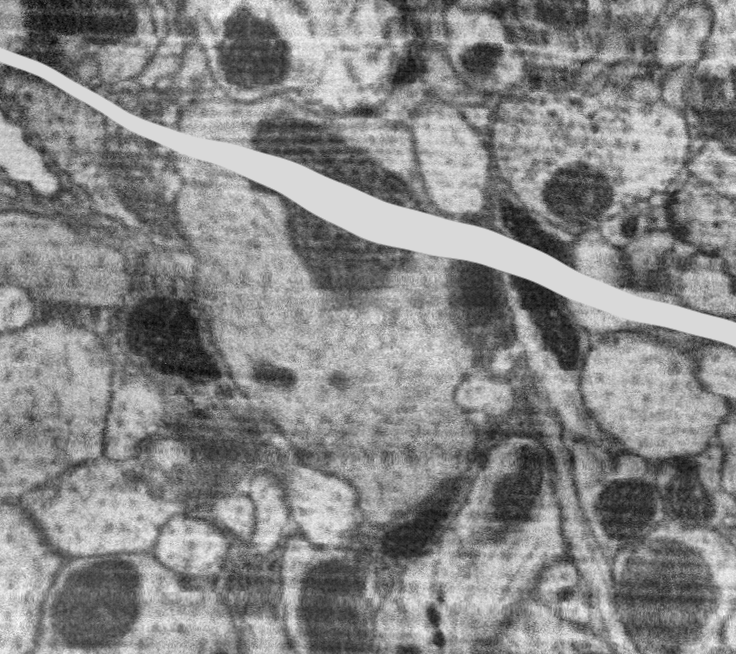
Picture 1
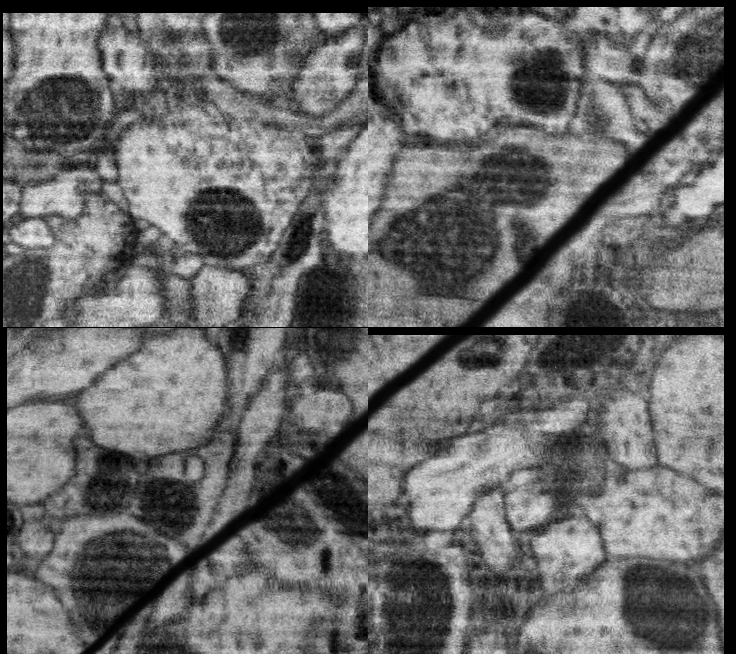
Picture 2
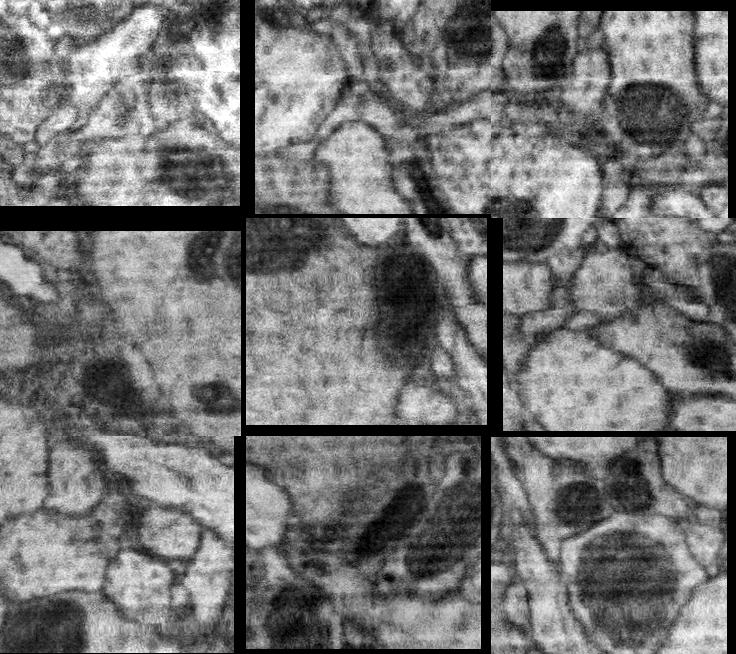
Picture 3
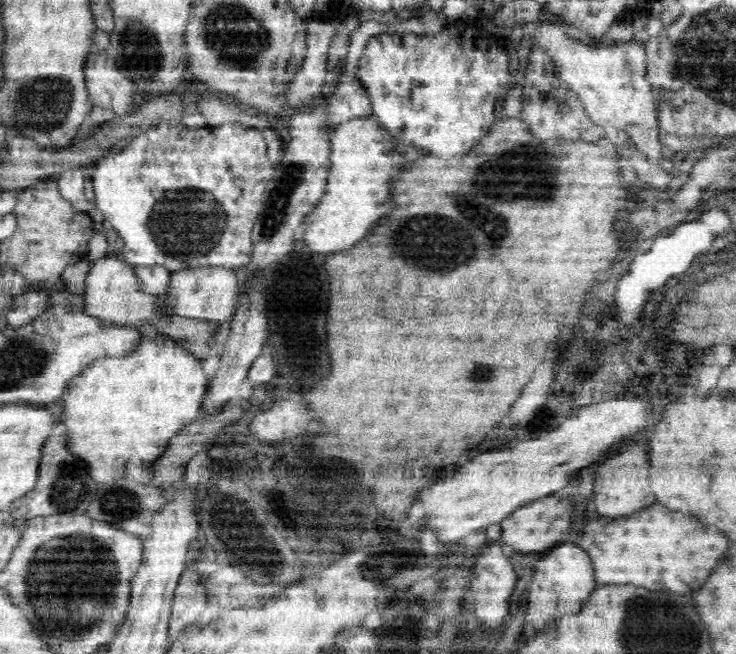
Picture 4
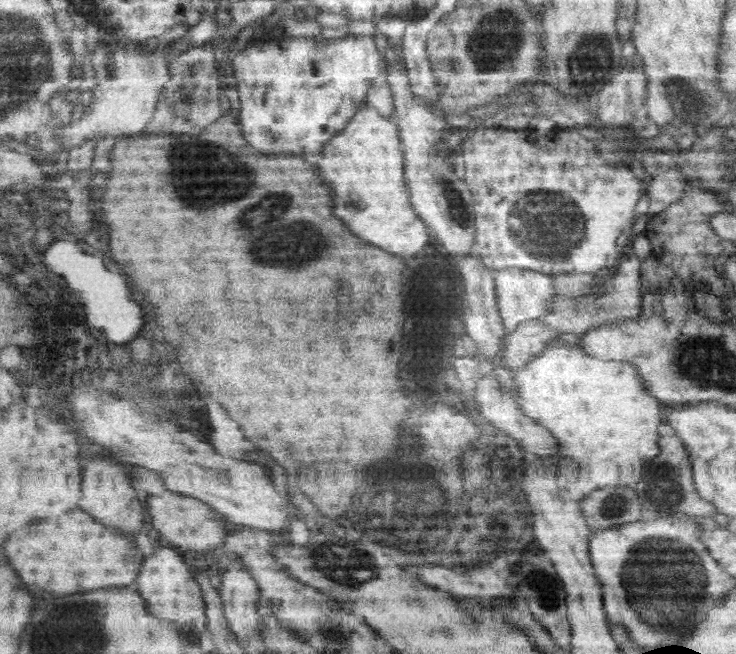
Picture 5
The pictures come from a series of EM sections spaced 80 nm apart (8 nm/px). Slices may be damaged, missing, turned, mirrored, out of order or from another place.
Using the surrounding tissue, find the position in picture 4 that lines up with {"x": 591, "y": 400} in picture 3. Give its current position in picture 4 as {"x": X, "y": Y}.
{"x": 123, "y": 405}

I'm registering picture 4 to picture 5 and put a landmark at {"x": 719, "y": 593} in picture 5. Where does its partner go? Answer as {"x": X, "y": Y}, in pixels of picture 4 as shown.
{"x": 16, "y": 593}

